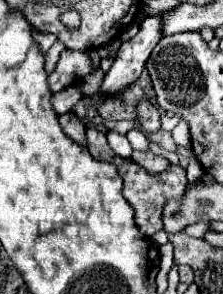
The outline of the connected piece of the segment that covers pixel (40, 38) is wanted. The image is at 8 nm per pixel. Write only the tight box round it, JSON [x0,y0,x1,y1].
[34,31,58,53]

